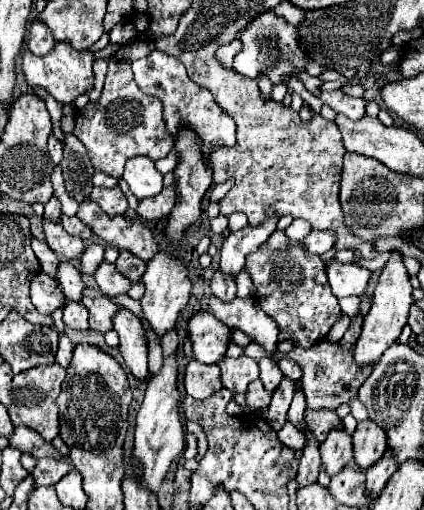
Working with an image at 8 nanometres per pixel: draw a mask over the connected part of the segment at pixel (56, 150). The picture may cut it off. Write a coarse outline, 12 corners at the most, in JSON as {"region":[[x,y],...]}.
{"region":[[49,137],[49,155],[55,165],[63,159],[63,145]]}

